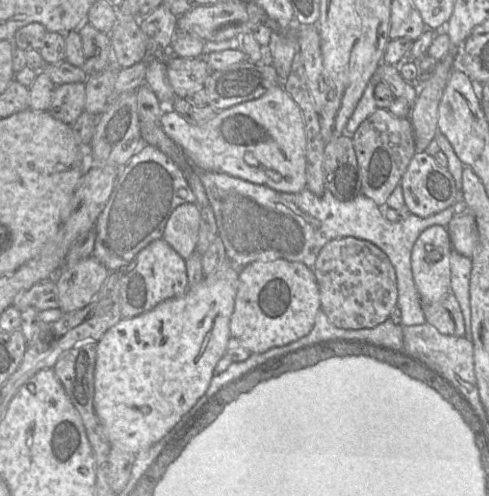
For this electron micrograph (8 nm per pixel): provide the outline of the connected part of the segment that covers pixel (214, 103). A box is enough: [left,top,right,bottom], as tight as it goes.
[204,60,281,111]

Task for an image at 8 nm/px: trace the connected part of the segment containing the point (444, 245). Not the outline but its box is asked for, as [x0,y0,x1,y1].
[411,225,453,308]

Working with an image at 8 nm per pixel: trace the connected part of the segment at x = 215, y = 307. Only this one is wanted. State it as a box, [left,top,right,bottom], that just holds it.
[94,261,239,454]

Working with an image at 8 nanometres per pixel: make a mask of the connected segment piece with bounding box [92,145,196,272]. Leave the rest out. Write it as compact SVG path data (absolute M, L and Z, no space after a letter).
M147 145L121 168L105 209L96 223L92 256L110 272L123 270L151 242L161 239L171 213L180 205L195 203L183 171L162 151Z

